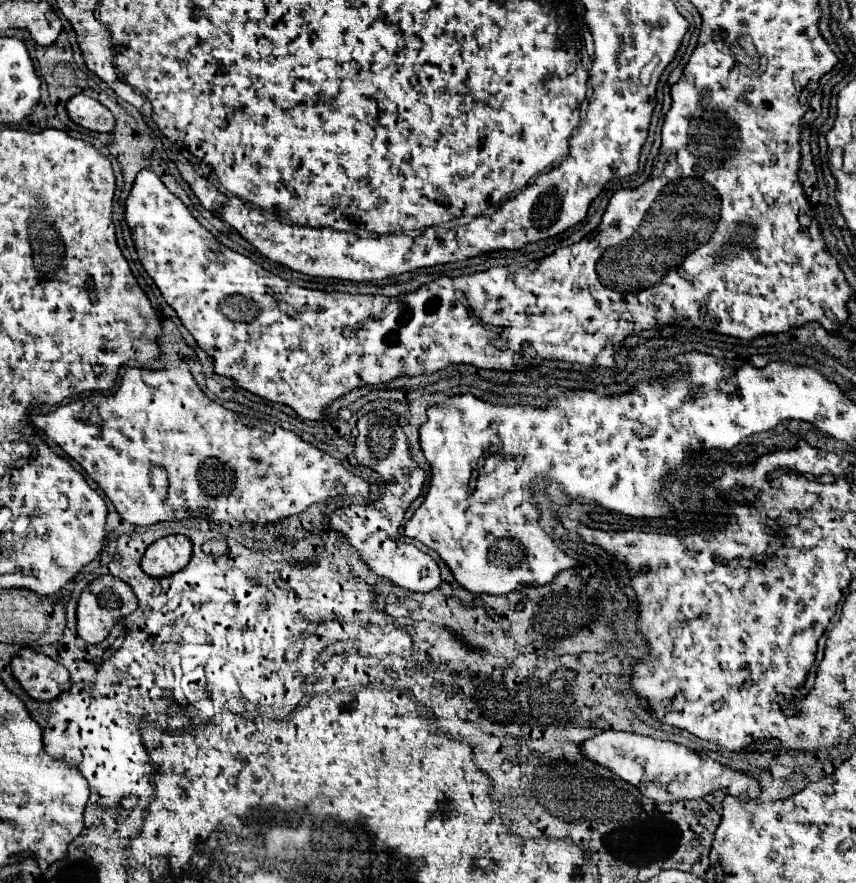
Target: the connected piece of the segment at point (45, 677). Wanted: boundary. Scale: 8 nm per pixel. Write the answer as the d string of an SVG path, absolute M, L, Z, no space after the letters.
M31 648L19 650L11 660L11 670L23 690L39 702L51 702L71 688L69 672L59 662Z

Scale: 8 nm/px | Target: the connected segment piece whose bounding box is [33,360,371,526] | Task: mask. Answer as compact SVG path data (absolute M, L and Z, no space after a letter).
M179 360L169 364L167 370L147 370L147 368L127 368L127 372L121 378L121 386L109 394L109 396L93 396L87 400L87 406L91 408L89 414L85 414L85 400L75 400L69 404L59 406L53 412L47 414L37 414L33 416L33 424L37 428L41 428L55 444L59 444L75 462L81 464L81 468L99 484L99 488L109 496L109 500L113 502L113 506L117 508L119 516L131 524L139 524L139 526L151 526L157 522L167 522L167 520L183 520L183 518L207 518L207 520L237 520L237 522L251 522L251 524L269 524L269 522L277 522L295 514L301 514L303 510L307 510L311 504L321 502L325 498L331 496L369 496L371 488L369 482L365 482L359 476L353 476L337 458L329 456L327 452L321 452L319 448L315 448L313 444L301 440L297 434L283 430L283 428L275 428L275 432L265 432L257 426L251 426L249 422L245 424L241 420L239 424L239 414L223 408L221 404L209 400L203 390L197 386L187 360Z

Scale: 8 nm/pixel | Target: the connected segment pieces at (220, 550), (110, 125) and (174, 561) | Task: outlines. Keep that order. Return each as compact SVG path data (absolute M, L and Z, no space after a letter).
M209 540L203 544L203 552L213 554L213 556L223 556L227 552L227 542L225 540Z
M85 94L73 96L67 102L67 112L75 124L93 132L113 132L115 128L115 118L109 108Z
M165 536L147 548L141 560L145 574L165 578L183 570L191 560L191 540L187 536Z

